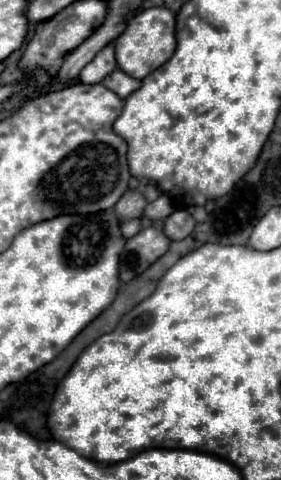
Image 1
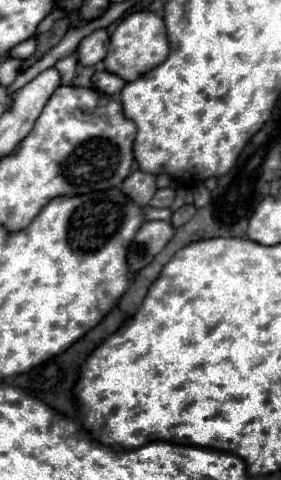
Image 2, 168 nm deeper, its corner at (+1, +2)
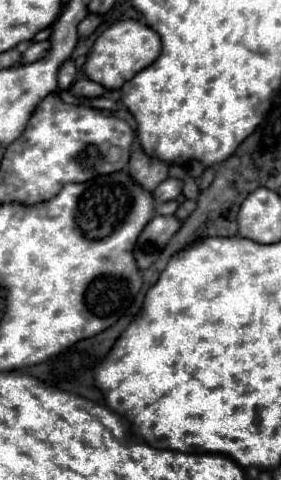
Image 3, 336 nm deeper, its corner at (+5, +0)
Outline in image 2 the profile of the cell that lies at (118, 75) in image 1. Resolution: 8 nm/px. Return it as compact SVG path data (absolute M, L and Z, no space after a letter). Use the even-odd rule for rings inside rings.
M97 70L93 74L93 86L97 90L101 90L103 94L115 96L115 94L119 94L123 90L125 80L119 78L119 76L115 76L115 74L111 74L111 72L107 72L107 70Z

